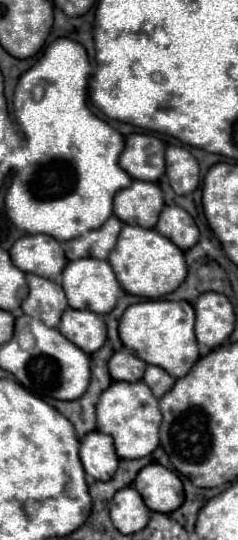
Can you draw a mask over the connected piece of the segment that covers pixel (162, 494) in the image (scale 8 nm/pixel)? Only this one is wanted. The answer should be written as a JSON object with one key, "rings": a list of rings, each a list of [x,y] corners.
{"rings":[[[159,463],[145,465],[133,481],[133,487],[141,493],[151,511],[171,513],[183,503],[181,479]]]}

